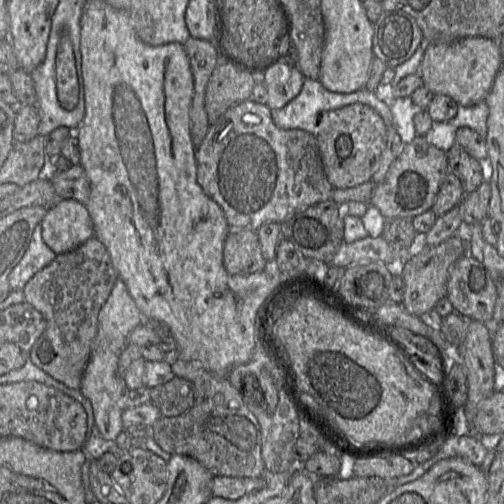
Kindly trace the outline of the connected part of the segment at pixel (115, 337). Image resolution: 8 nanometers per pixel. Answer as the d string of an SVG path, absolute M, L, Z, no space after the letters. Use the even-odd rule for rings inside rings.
M119 279L99 312L98 333L79 388L91 402L95 426L106 440L115 440L124 429L122 423L124 409L119 406L119 399L127 388L118 370L119 356L127 345L131 331L143 321L144 317L125 283Z

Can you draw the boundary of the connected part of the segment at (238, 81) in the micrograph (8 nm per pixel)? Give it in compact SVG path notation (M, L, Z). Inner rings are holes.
M220 61L206 86L204 105L210 125L234 105L250 99L258 76Z

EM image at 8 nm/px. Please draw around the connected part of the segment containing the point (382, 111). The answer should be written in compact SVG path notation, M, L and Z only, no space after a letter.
M305 78L300 93L284 107L271 110L271 116L276 126L282 129L300 129L315 134L321 114L325 111L335 110L344 106L362 103L377 111L386 125L394 125L394 118L390 107L375 93L361 89L353 93L337 93L327 90L319 80Z

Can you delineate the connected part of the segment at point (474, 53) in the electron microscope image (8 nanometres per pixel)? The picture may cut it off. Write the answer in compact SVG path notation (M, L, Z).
M468 37L446 43L430 43L424 51L416 74L420 75L423 86L436 95L447 95L460 106L472 106L485 101L501 66L499 40Z

